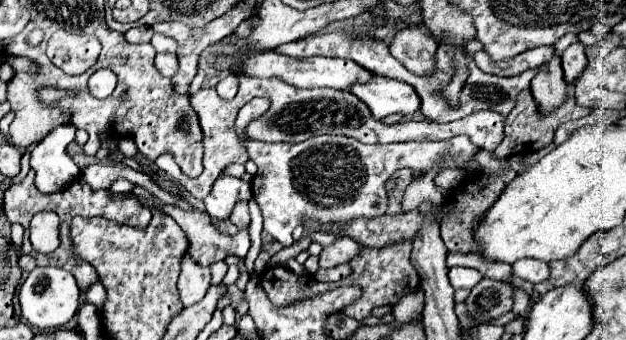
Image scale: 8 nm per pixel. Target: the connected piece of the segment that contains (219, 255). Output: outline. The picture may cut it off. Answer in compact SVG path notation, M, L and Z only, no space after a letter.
M137 196L137 200L139 200L139 204L145 206L145 208L155 208L155 210L159 210L159 212L171 216L171 218L181 226L181 230L187 234L187 238L189 238L189 242L191 242L191 248L189 248L189 250L191 250L191 258L193 258L197 264L205 266L205 268L209 268L213 262L225 260L227 254L247 256L247 252L249 252L249 248L251 248L249 232L237 232L237 236L225 236L225 234L221 234L221 232L213 226L211 218L209 218L203 210L197 210L197 208L183 210L183 208L179 208L179 206L175 206L175 204L163 204L159 198L145 200L145 198L139 198L139 196Z

